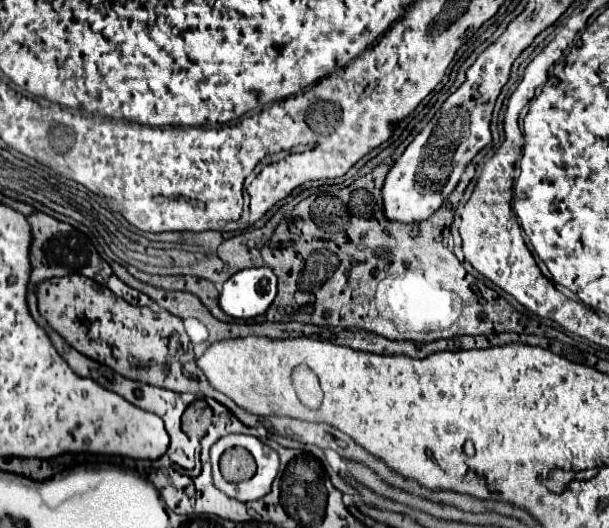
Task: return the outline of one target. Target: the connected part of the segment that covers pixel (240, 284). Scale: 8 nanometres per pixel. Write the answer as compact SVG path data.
M254 267L238 271L224 283L218 305L234 319L252 319L266 313L274 297L276 275L268 267Z

